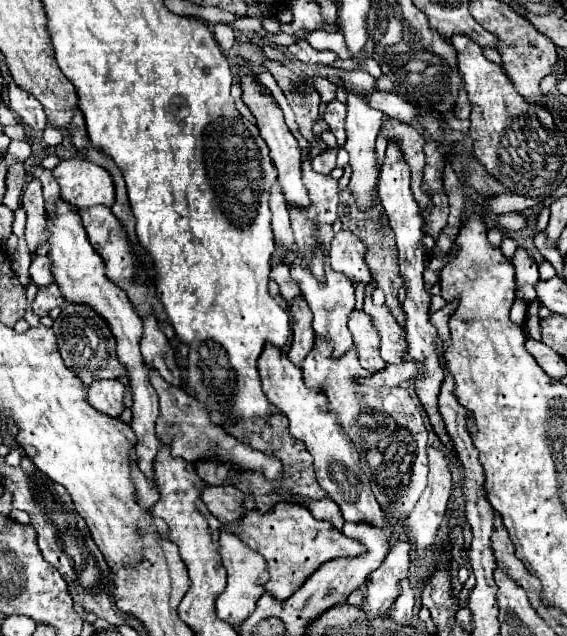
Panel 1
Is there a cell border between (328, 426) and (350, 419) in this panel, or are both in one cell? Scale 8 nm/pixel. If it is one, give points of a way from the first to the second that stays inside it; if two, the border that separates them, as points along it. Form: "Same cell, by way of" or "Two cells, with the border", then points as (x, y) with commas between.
Two cells, with the border (303, 378), (304, 384), (308, 388), (318, 389), (326, 394), (328, 410), (338, 415), (343, 431), (350, 437), (358, 451), (361, 467), (365, 472)

